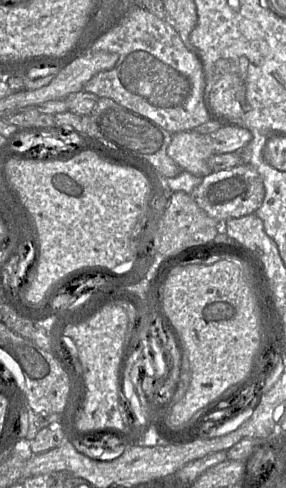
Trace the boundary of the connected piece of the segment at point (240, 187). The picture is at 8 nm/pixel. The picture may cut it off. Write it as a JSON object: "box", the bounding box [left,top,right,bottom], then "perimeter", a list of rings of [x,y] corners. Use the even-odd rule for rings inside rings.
{"box":[189,163,265,233],"perimeter":[[[241,163],[204,176],[202,182],[189,195],[208,216],[218,221],[218,233],[226,233],[225,222],[228,219],[252,214],[261,206],[265,189],[257,170],[248,163]]]}

